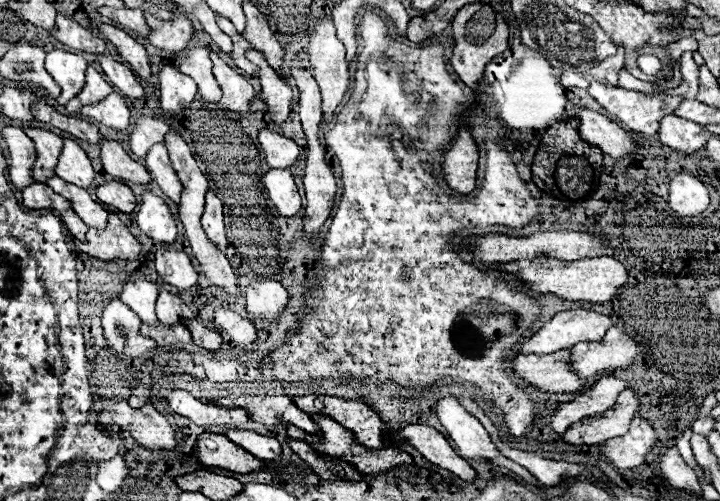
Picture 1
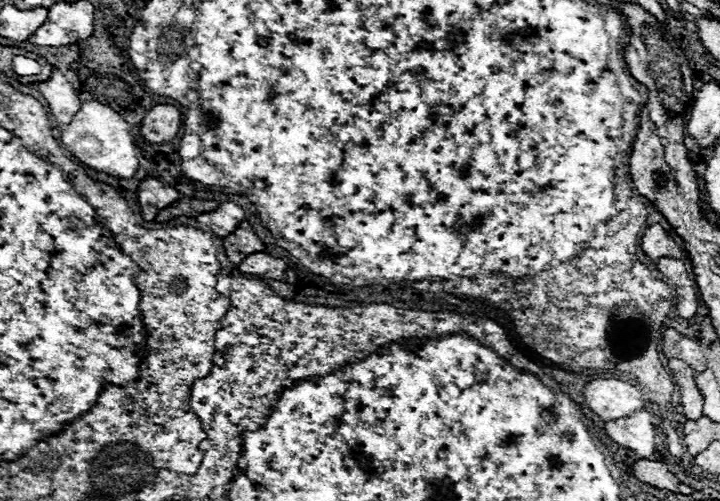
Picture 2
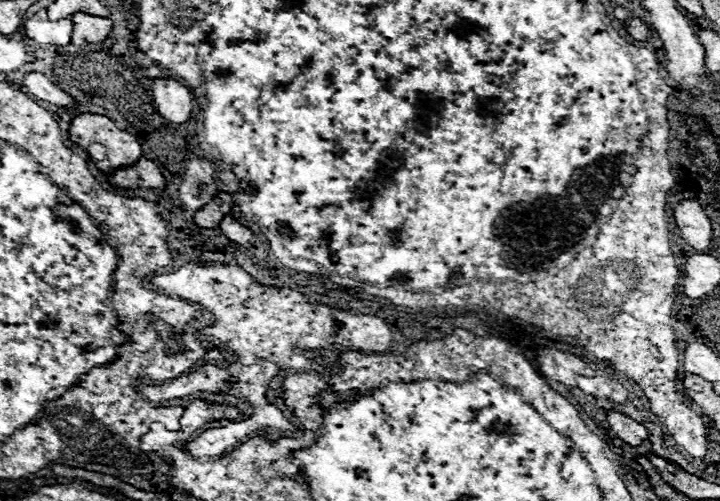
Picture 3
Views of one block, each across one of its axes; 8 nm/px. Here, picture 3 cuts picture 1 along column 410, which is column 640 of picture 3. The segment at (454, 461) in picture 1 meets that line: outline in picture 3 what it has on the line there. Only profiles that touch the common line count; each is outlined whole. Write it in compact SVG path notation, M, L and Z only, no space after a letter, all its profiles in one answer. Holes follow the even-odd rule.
M614 410L608 412L608 422L610 422L612 430L616 432L616 436L630 446L640 446L650 434L642 424L638 424L632 418L628 418L620 412L614 412Z

